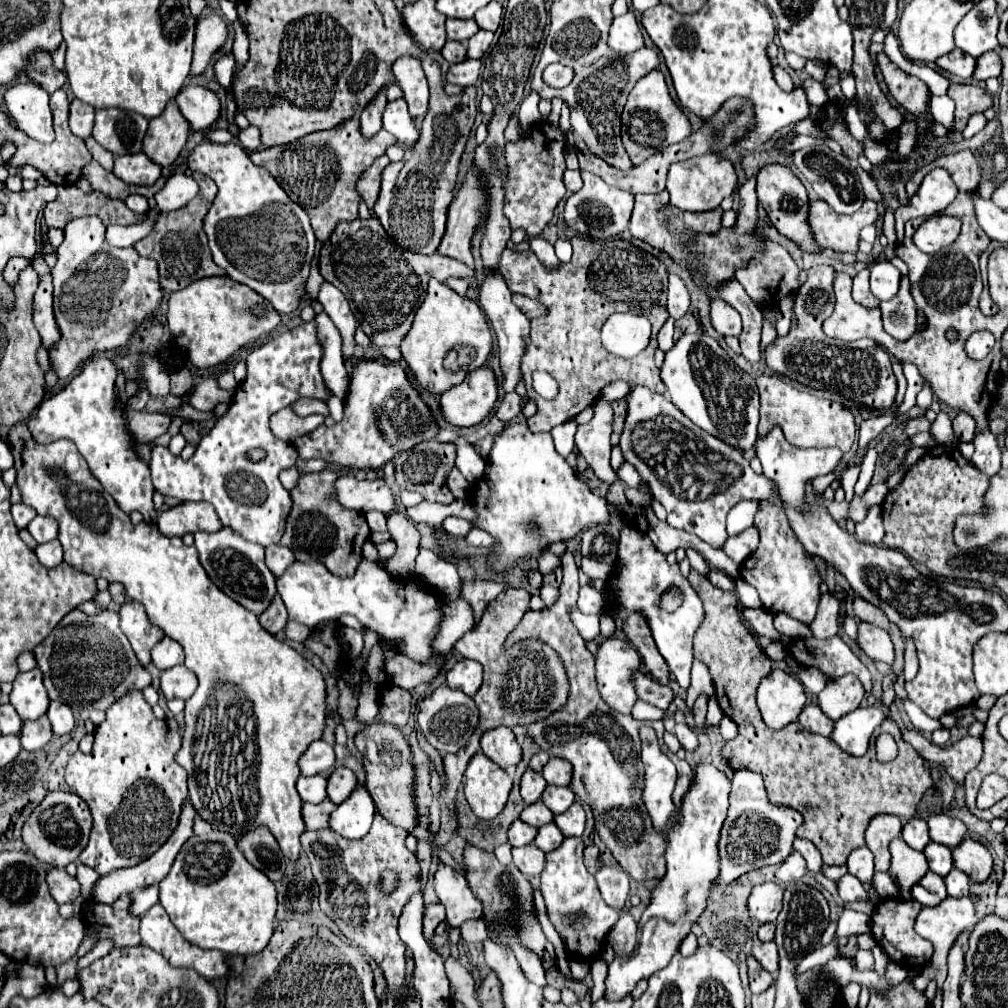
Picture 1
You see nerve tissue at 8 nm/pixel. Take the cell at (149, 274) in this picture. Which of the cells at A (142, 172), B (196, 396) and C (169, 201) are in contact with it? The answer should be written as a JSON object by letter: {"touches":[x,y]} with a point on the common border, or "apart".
{"A":"apart","B":"apart","C":"apart"}

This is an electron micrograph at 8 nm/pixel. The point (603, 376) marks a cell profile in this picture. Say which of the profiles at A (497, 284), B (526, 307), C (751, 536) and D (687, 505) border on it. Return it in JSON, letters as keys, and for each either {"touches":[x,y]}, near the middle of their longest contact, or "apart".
{"A":{"touches":[505,282]},"B":{"touches":[535,300]},"C":"apart","D":{"touches":[650,389]}}

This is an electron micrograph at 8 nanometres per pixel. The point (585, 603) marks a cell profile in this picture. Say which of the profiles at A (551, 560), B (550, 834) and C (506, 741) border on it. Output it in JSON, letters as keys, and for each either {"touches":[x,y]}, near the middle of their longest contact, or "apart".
{"A":"apart","B":"apart","C":"apart"}

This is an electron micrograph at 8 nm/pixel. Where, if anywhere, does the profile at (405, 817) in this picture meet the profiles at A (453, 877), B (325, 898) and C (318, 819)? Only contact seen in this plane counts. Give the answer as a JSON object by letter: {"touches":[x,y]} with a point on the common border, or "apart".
{"A":"apart","B":{"touches":[391,823]},"C":"apart"}

